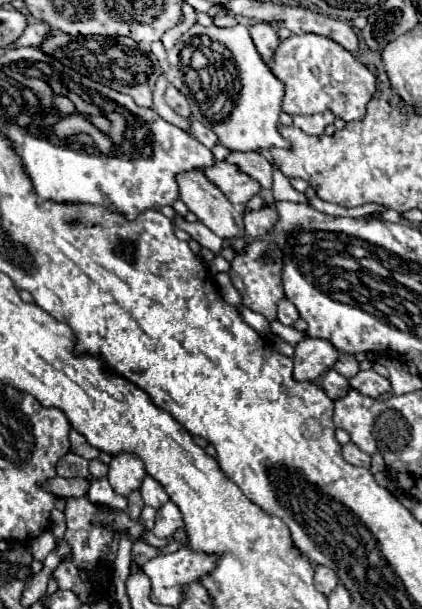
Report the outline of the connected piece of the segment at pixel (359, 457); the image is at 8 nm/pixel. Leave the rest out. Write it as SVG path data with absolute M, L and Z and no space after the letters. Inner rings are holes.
M348 442L348 444L342 444L342 456L346 462L354 464L354 466L364 466L364 468L370 468L370 456L360 452L360 448L354 444L354 442Z

